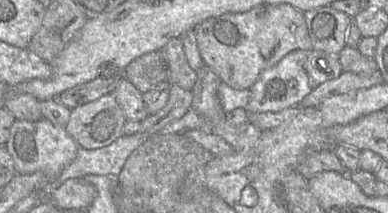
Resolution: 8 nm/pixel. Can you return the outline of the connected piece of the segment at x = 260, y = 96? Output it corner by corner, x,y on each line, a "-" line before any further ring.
297,49
285,55
278,63
265,70
250,88
248,112
278,112
297,106
318,85
337,78
343,72
339,55
317,49

